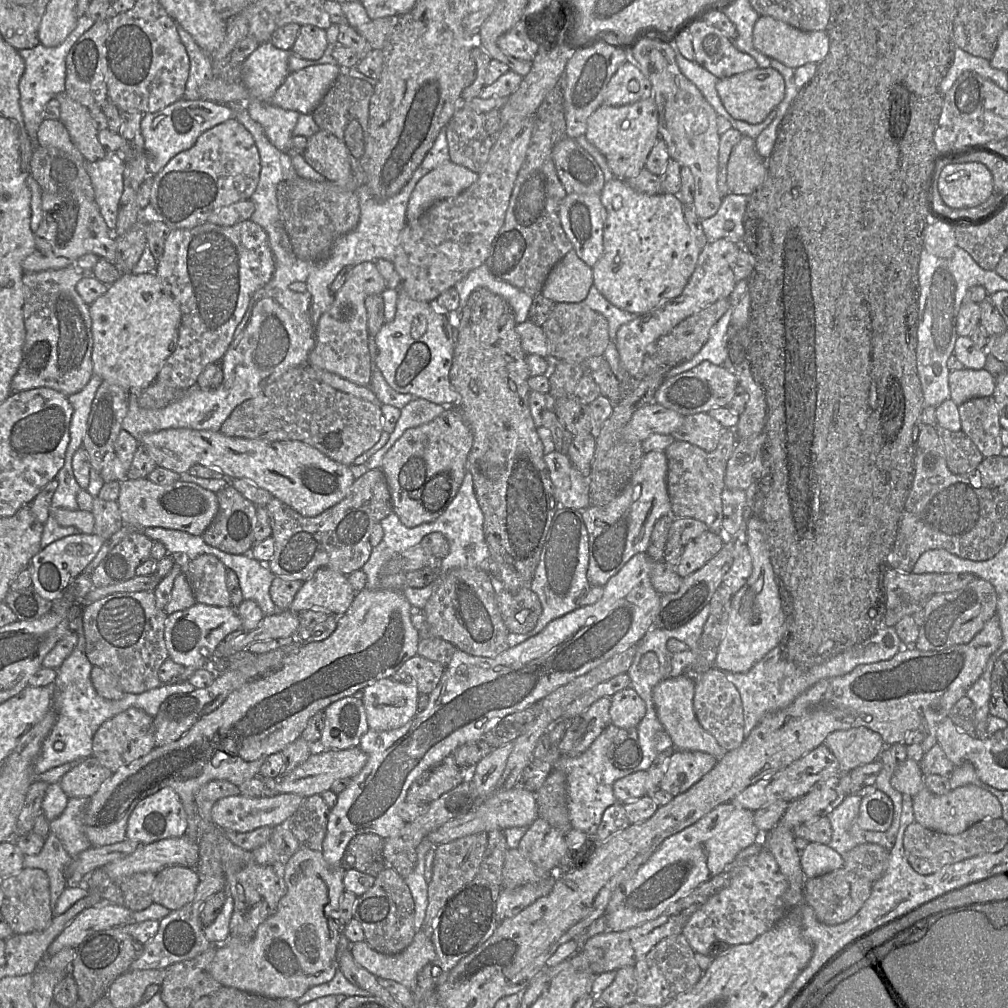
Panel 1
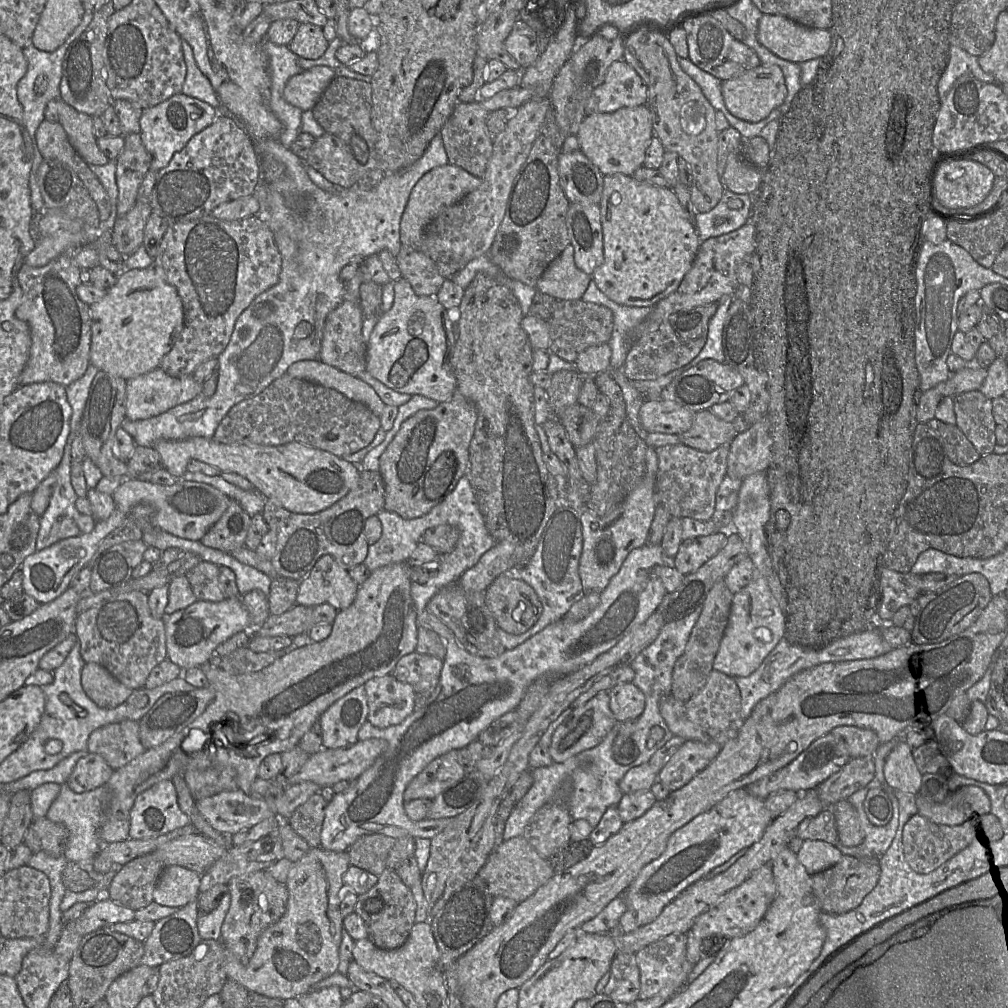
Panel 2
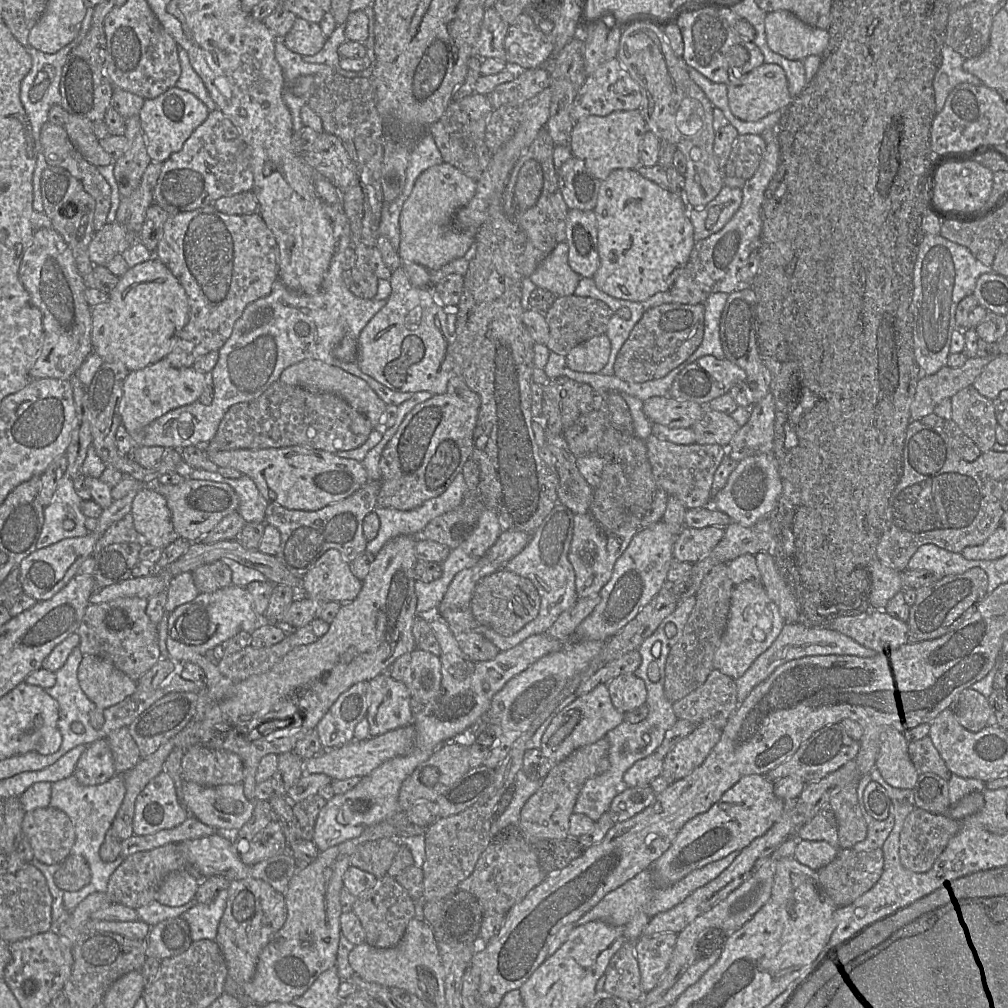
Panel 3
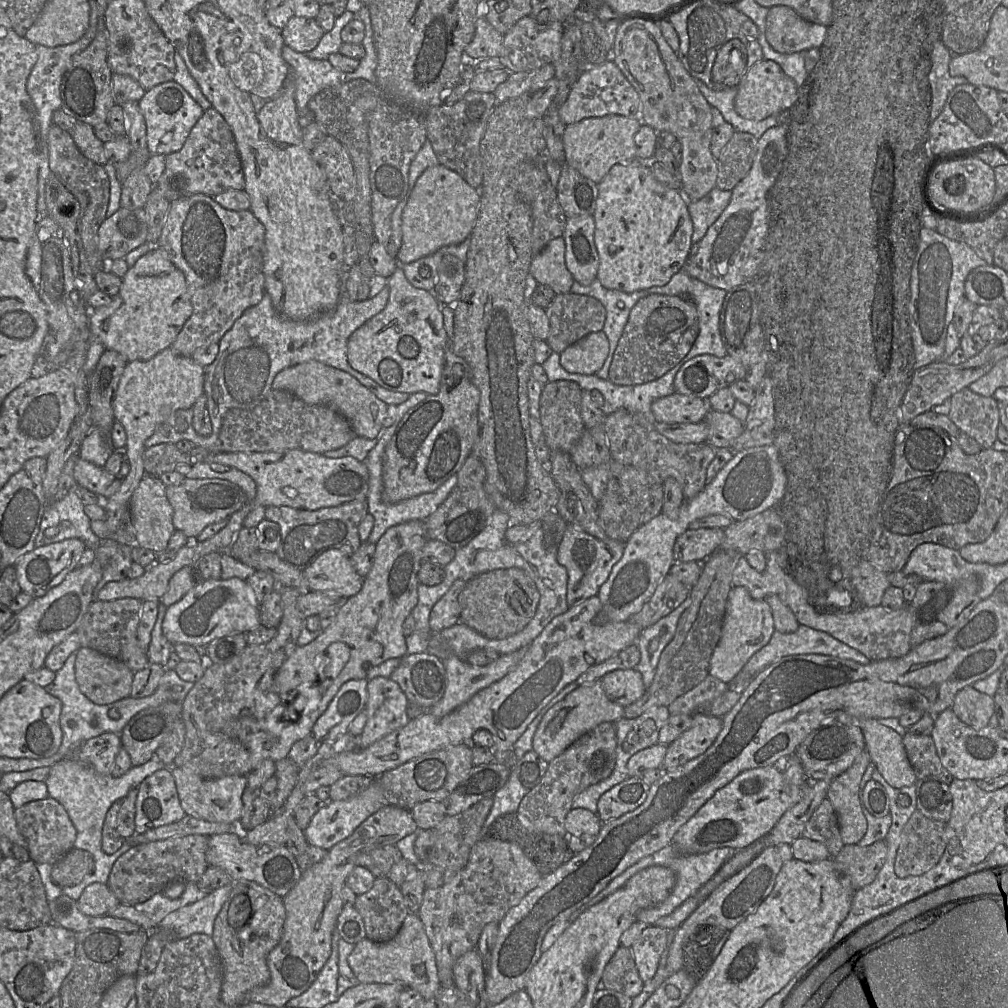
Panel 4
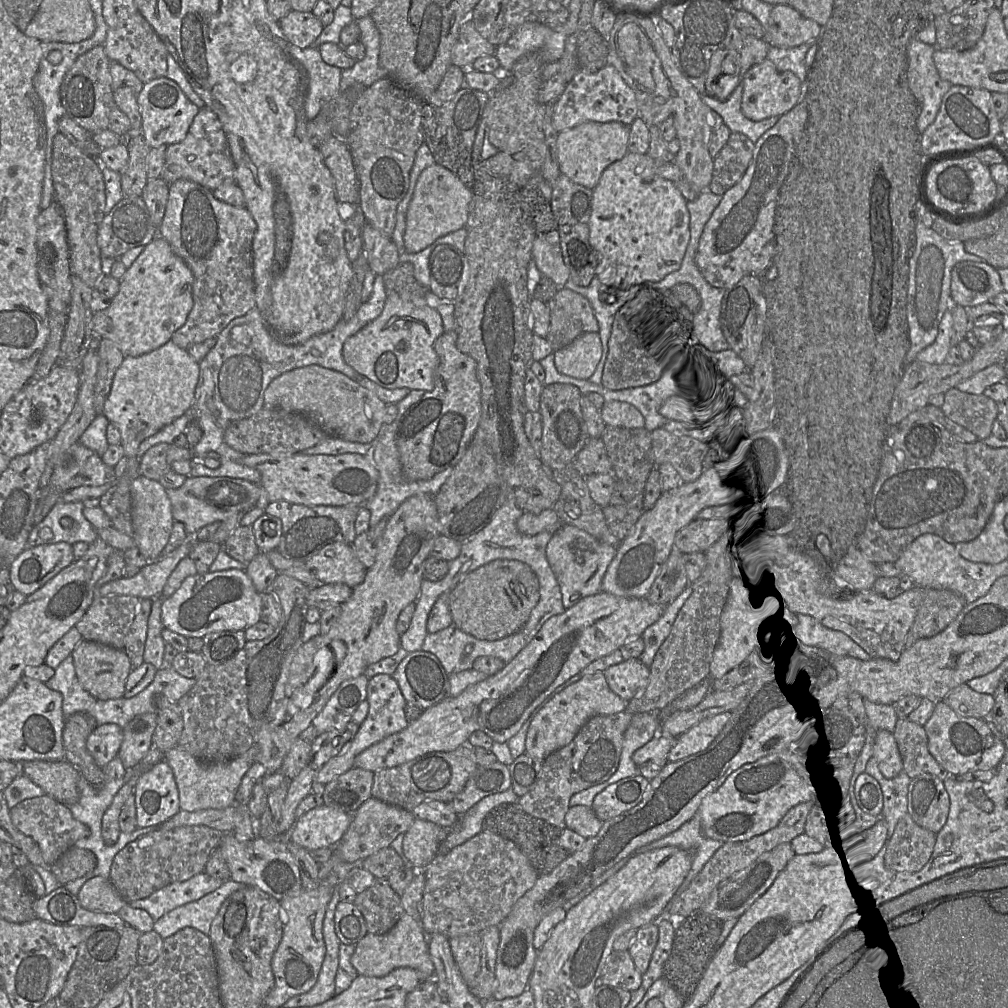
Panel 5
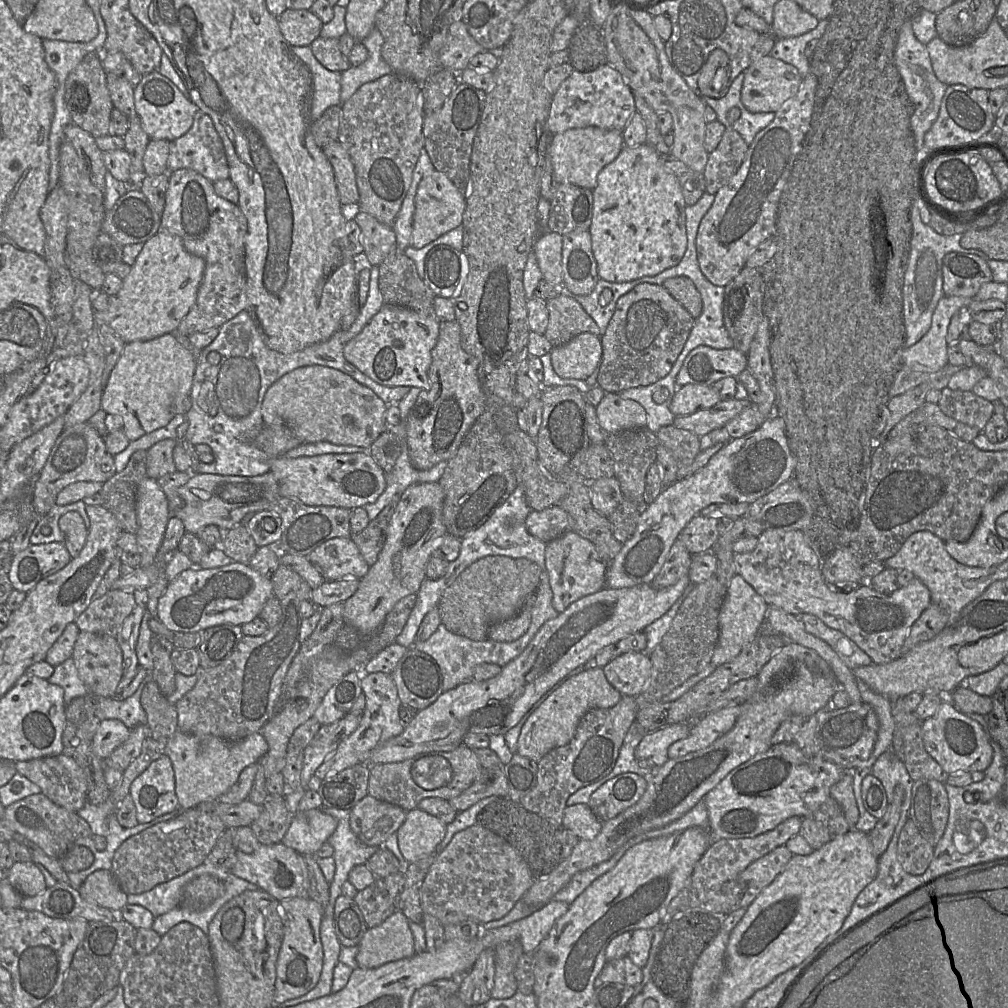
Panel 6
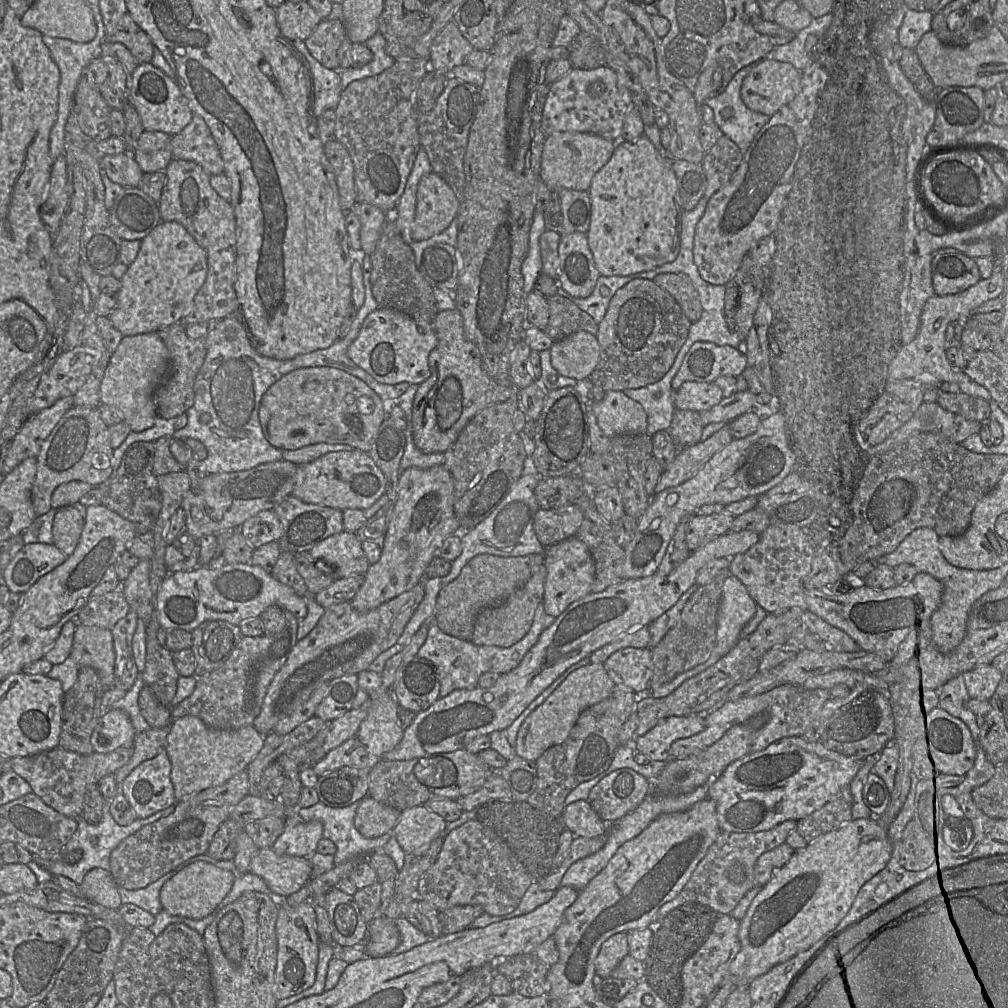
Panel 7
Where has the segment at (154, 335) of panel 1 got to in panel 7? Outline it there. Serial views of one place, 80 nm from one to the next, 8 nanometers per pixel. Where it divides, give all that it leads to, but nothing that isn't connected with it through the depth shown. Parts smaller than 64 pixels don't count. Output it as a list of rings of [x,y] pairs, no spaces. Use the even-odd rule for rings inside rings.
[[[161,221],[141,240],[138,255],[121,279],[116,306],[108,317],[123,336],[157,333],[189,313],[207,271],[206,252],[188,231],[178,222]]]

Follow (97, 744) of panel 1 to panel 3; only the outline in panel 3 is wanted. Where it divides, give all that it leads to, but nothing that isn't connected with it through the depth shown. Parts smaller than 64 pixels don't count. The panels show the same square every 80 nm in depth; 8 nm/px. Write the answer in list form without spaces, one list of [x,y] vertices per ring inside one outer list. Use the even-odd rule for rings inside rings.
[[[128,727],[111,732],[106,739],[113,754],[116,774],[123,775],[141,760],[139,748],[130,735]]]

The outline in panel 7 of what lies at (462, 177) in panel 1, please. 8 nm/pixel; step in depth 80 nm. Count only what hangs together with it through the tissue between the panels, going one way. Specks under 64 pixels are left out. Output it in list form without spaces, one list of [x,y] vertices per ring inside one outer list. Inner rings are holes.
[[[432,171],[423,176],[417,189],[413,240],[427,240],[447,229],[459,207],[460,202],[444,179]]]

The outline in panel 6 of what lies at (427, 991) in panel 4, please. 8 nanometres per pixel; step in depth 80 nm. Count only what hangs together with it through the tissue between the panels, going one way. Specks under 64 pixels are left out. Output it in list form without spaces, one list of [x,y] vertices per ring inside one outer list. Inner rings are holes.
[[[396,910],[382,924],[368,928],[358,944],[356,961],[361,968],[377,968],[416,953],[409,920]]]

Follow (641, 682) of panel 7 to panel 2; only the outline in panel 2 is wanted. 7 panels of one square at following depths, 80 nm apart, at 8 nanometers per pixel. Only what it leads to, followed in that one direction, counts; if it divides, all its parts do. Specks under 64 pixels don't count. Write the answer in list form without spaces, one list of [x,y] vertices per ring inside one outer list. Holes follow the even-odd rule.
[[[633,682],[614,686],[609,695],[610,709],[618,723],[638,719],[645,710],[645,695]]]

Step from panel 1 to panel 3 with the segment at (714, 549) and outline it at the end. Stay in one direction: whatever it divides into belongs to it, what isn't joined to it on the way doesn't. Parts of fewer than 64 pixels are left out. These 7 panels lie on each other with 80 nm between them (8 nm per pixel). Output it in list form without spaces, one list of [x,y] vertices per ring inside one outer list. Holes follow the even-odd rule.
[[[686,526],[676,537],[673,556],[681,562],[694,564],[712,552],[724,533],[723,527],[691,528]]]

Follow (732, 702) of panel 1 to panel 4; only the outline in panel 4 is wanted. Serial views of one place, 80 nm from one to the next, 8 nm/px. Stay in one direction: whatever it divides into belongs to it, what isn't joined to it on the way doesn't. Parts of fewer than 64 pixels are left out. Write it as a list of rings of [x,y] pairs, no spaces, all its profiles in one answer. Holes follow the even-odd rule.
[[[709,674],[700,684],[676,698],[668,706],[669,712],[671,715],[701,713],[711,701],[728,689],[728,683]]]

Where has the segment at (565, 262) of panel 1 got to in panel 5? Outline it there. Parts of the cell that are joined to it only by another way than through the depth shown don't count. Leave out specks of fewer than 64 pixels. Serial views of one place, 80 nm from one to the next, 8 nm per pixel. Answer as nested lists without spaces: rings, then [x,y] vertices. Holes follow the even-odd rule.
[[[558,230],[536,236],[532,247],[532,259],[544,278],[550,279],[559,288],[565,287],[569,272],[563,261]]]

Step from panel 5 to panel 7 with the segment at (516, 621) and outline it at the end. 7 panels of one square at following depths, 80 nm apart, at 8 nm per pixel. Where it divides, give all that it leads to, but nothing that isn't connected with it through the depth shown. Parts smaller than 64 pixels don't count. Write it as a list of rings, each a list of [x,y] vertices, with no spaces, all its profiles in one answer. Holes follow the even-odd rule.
[[[485,553],[472,557],[462,567],[459,575],[440,590],[436,599],[433,623],[445,634],[470,641],[479,612],[507,599],[524,585],[543,562],[544,553],[514,557]]]

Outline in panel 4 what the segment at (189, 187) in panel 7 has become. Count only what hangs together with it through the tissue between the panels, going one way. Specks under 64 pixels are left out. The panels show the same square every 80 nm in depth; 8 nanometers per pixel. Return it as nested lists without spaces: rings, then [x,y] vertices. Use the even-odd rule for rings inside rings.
[[[193,194],[170,202],[169,212],[158,244],[171,262],[185,275],[193,312],[173,343],[173,350],[186,357],[201,347],[220,342],[236,320],[250,307],[261,302],[265,290],[263,256],[265,228],[252,211],[233,211],[223,208],[214,198],[205,194]]]

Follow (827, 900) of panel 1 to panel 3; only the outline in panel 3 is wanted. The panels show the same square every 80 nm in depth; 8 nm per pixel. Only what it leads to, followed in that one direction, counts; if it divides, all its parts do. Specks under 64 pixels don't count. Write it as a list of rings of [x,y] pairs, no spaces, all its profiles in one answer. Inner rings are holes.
[[[839,848],[833,861],[818,871],[818,877],[823,889],[838,908],[851,904],[870,890],[881,877],[883,867],[882,848],[859,852],[852,848]]]

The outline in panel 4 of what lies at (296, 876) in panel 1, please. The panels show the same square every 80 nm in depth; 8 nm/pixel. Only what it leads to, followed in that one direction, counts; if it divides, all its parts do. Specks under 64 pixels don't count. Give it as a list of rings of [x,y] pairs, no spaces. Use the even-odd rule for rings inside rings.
[[[386,805],[363,821],[354,832],[346,839],[334,845],[324,859],[312,864],[307,870],[301,872],[301,877],[295,886],[283,897],[286,911],[286,919],[283,925],[282,936],[279,943],[267,956],[267,966],[270,971],[270,980],[266,985],[251,990],[247,995],[247,1001],[269,1006],[282,1007],[287,1002],[304,993],[315,981],[328,958],[331,955],[331,938],[337,920],[343,908],[341,890],[346,884],[346,879],[356,866],[355,860],[359,853],[384,845],[395,845],[399,840],[419,829],[412,814],[407,809],[393,805]]]

